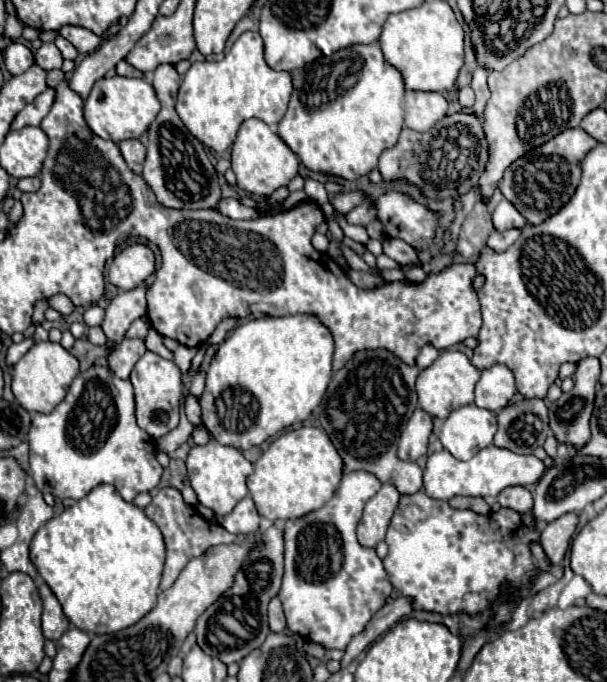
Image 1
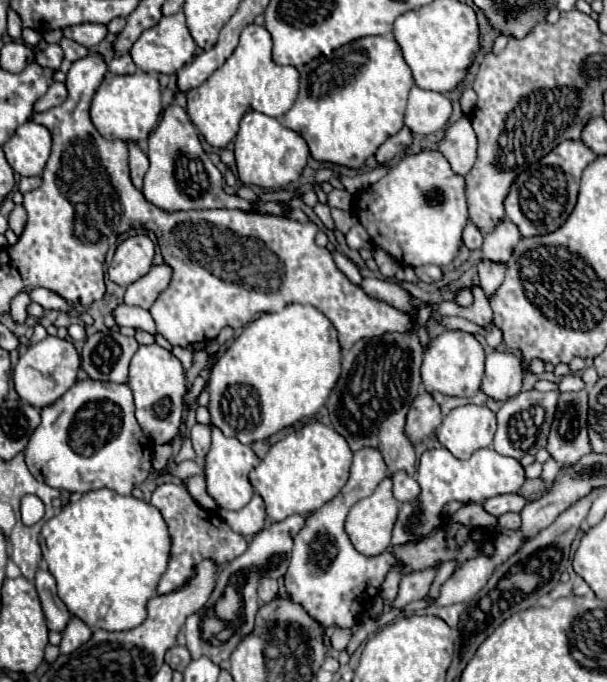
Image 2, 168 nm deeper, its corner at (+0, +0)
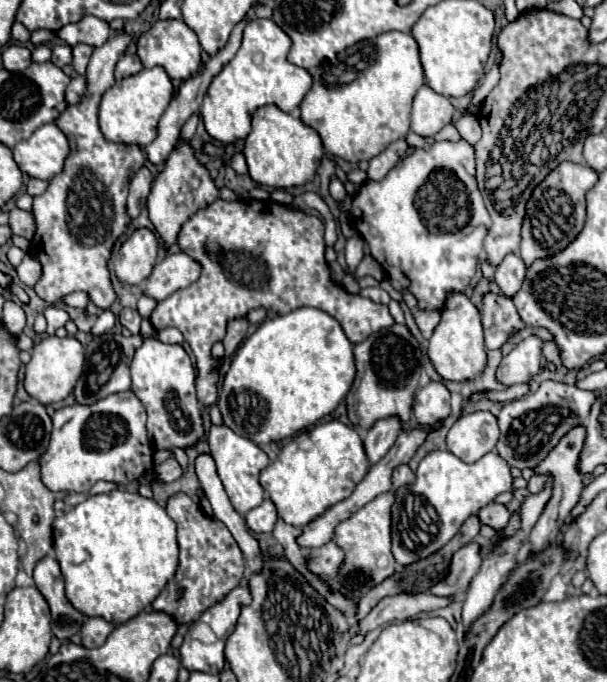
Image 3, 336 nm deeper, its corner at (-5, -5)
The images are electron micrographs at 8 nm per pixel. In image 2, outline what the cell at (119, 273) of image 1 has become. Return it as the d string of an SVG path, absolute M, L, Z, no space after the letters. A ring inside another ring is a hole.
M131 236L115 250L115 258L107 270L109 280L129 286L149 272L153 266L153 242L147 236Z

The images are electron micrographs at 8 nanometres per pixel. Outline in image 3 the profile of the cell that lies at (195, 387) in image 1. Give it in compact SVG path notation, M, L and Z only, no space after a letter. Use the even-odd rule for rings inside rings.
M214 425L208 433L208 443L210 443L210 455L216 463L218 477L224 485L224 491L228 493L232 507L240 515L246 515L250 509L254 509L256 505L260 505L264 501L264 489L258 483L258 475L268 465L268 455L254 441L236 435L226 425L222 425L222 427Z

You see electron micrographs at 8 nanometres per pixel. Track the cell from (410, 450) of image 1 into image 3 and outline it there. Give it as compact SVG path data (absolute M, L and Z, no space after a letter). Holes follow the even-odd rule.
M440 381L420 387L414 397L414 417L422 427L434 425L450 415L450 391Z

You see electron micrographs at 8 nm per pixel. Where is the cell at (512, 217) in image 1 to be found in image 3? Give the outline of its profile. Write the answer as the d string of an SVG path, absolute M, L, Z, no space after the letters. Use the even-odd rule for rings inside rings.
M510 255L496 267L496 285L506 297L514 297L524 281L526 267L518 255Z

